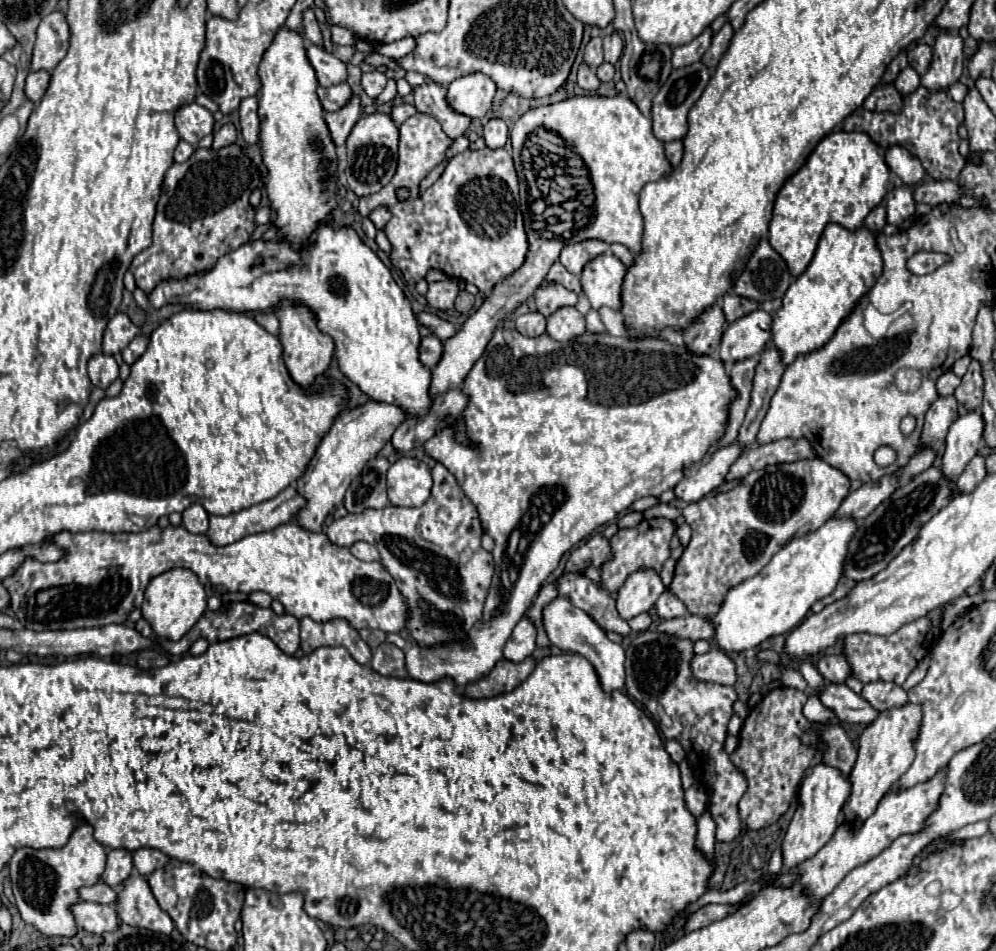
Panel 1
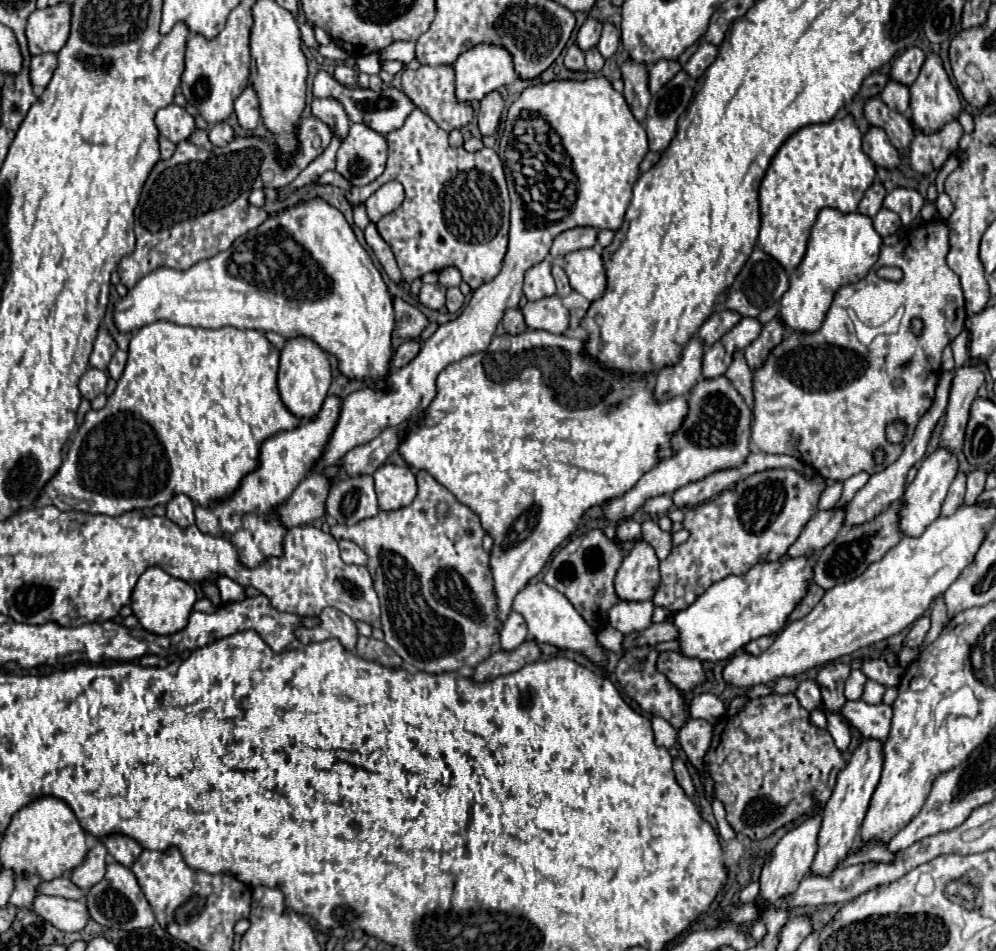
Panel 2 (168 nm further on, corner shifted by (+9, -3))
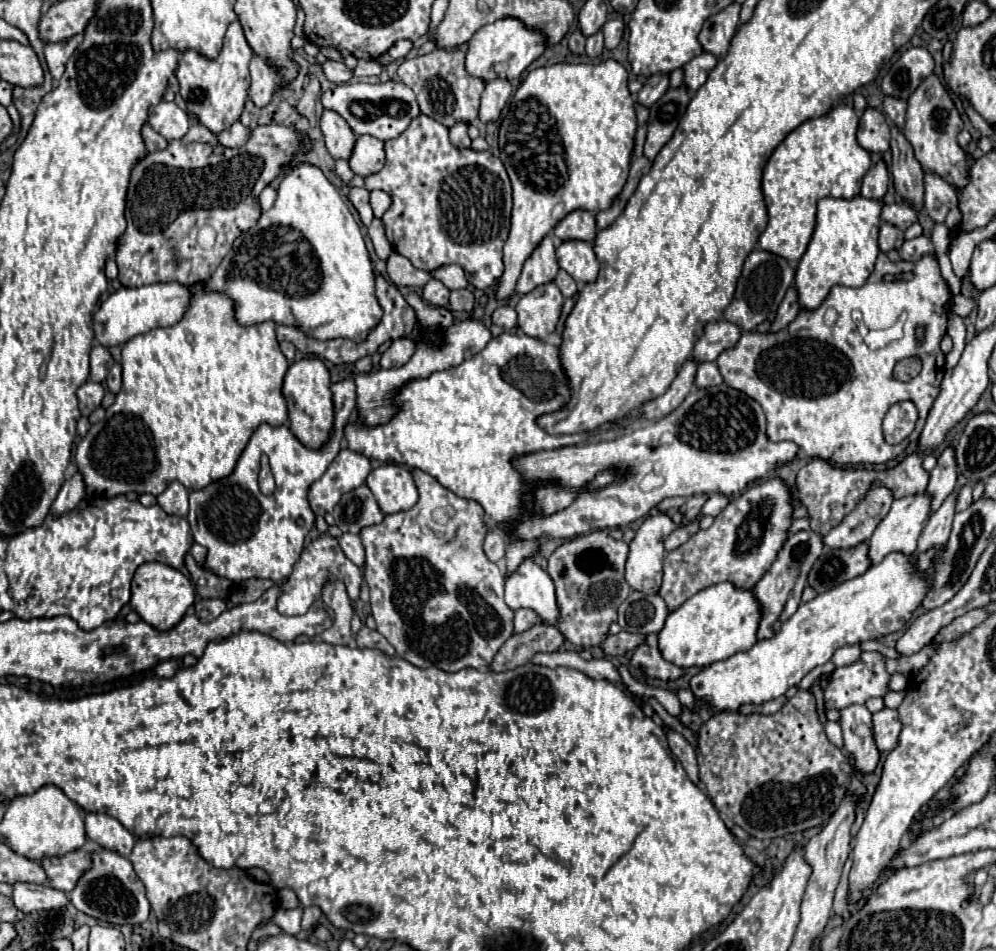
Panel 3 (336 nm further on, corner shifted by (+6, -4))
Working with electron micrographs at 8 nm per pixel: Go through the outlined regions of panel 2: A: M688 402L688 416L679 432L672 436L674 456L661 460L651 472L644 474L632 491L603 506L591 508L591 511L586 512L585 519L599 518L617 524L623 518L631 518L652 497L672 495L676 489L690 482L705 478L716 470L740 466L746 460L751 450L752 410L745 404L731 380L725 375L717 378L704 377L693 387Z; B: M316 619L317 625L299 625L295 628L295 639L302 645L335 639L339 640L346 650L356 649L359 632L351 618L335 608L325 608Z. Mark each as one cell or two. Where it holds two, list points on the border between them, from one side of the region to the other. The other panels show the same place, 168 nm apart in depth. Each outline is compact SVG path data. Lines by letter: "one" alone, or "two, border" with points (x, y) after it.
A: one
B: one

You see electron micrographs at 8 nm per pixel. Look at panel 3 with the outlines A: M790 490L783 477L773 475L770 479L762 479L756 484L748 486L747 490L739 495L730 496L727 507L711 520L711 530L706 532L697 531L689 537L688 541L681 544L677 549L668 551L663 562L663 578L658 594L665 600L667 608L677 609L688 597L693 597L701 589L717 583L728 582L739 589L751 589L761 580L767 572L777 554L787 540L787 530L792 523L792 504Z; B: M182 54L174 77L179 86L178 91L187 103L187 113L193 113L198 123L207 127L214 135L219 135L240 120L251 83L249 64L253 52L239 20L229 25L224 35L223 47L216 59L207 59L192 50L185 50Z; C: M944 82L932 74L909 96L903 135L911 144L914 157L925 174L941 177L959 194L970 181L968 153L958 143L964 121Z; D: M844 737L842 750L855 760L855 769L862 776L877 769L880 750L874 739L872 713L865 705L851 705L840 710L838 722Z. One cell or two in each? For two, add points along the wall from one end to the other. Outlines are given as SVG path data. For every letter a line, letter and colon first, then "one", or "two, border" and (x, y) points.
A: one
B: one
C: one
D: one

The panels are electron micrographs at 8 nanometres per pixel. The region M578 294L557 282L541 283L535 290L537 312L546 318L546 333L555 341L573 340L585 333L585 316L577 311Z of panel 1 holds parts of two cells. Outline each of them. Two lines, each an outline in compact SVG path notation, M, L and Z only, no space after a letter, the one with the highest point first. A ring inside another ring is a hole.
M557 282L541 283L535 290L534 301L537 305L537 312L544 315L545 318L556 312L560 307L575 306L577 304L578 294L569 291Z
M575 306L560 307L546 318L546 333L555 341L573 340L585 333L585 316Z

